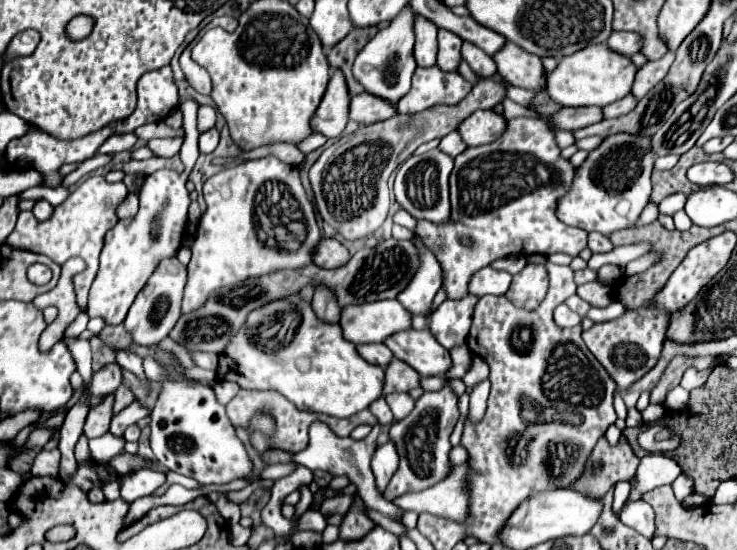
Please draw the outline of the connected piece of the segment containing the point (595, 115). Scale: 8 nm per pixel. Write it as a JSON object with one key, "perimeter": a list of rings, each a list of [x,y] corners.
{"perimeter":[[[565,107],[557,115],[547,117],[557,129],[583,129],[591,123],[597,123],[603,119],[603,111],[599,107]]]}

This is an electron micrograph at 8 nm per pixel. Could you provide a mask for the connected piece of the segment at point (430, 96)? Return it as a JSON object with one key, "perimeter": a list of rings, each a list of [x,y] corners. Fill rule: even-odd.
{"perimeter":[[[417,67],[411,91],[399,99],[397,113],[421,113],[433,105],[455,105],[469,91],[471,83],[459,73],[445,73],[439,67]]]}

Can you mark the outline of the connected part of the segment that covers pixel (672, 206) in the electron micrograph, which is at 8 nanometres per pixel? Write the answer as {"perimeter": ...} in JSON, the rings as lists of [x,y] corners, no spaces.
{"perimeter":[[[677,193],[677,195],[669,195],[661,201],[659,205],[659,213],[661,215],[673,215],[677,211],[681,211],[685,207],[685,201],[687,201],[687,195],[685,193]]]}

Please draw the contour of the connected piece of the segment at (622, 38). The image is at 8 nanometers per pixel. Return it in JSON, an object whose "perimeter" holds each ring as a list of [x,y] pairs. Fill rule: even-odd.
{"perimeter":[[[615,31],[607,39],[609,49],[613,49],[619,55],[627,55],[627,57],[631,57],[633,53],[637,53],[641,49],[639,43],[641,43],[639,35],[637,33],[627,33],[627,31]]]}

